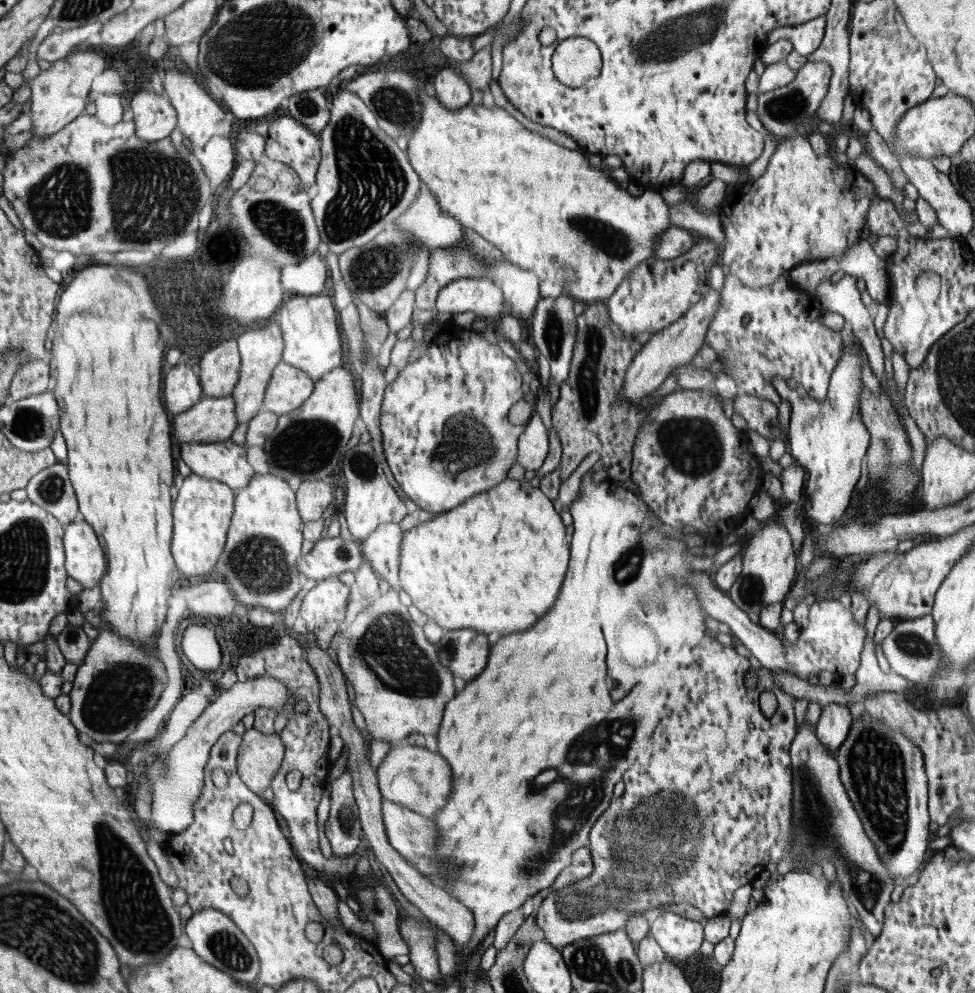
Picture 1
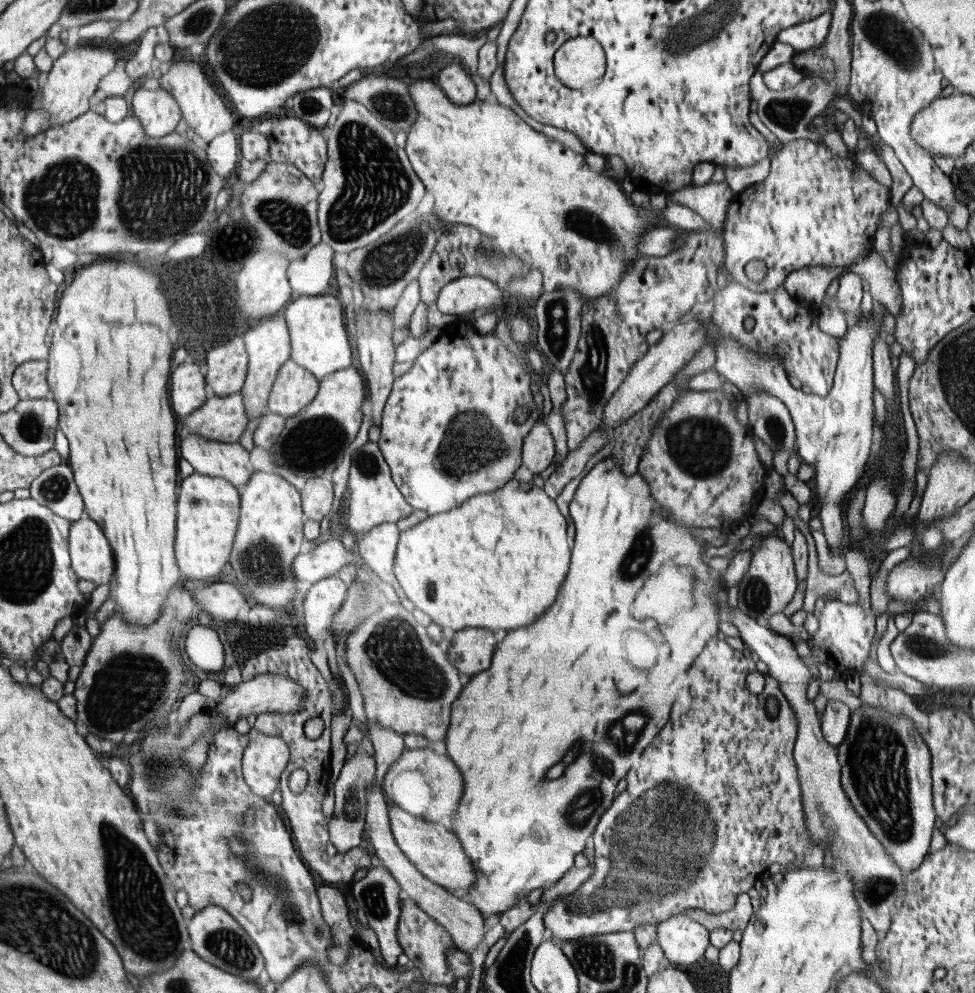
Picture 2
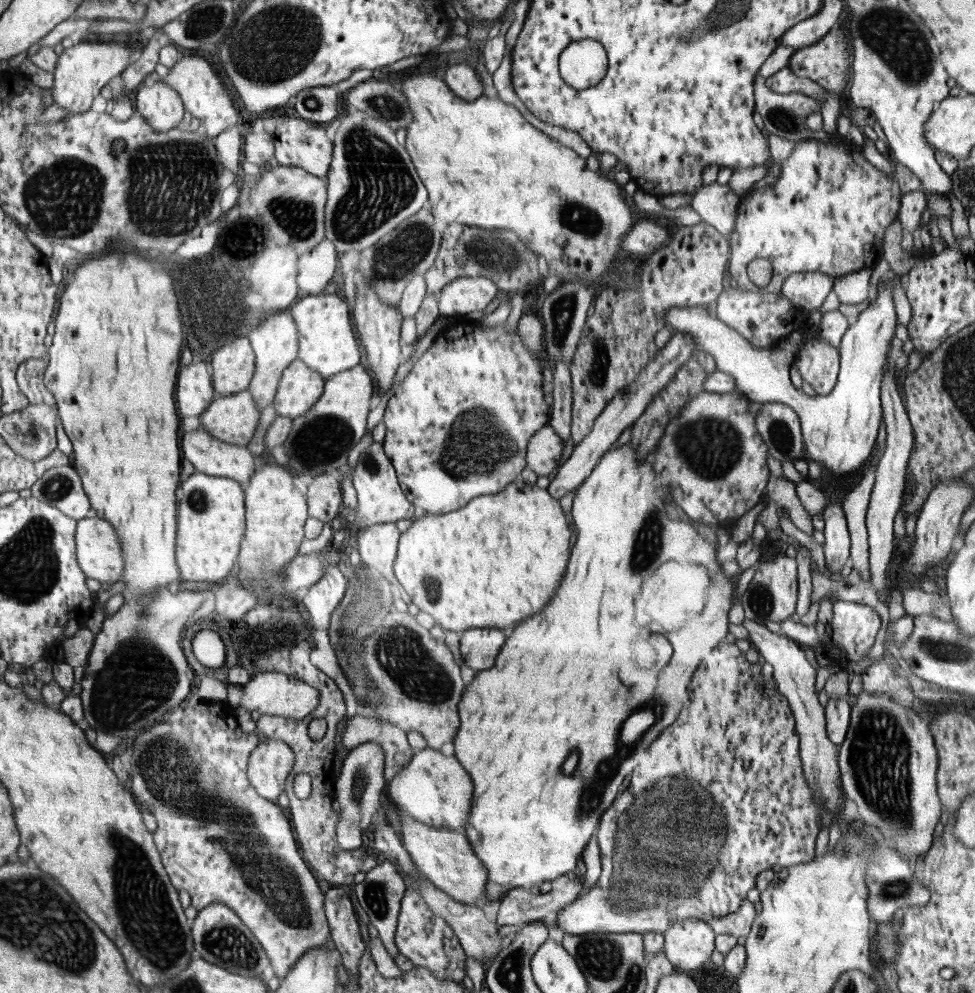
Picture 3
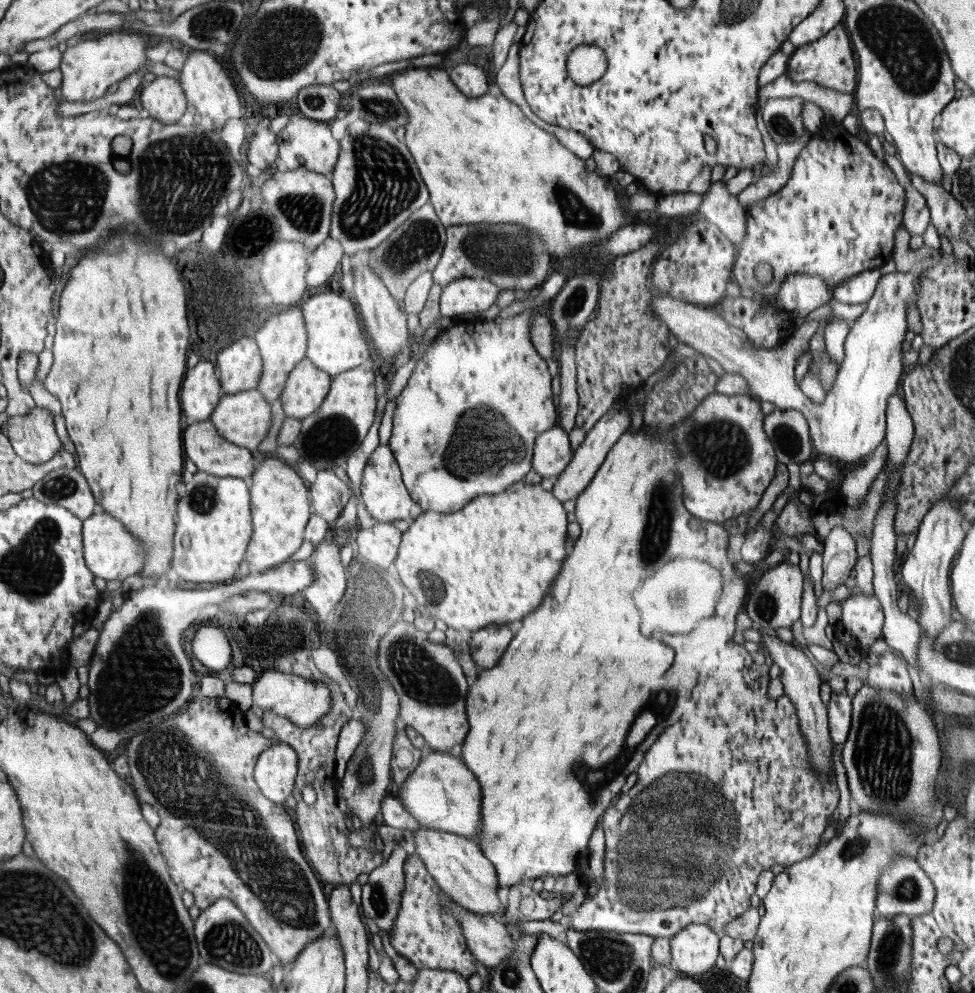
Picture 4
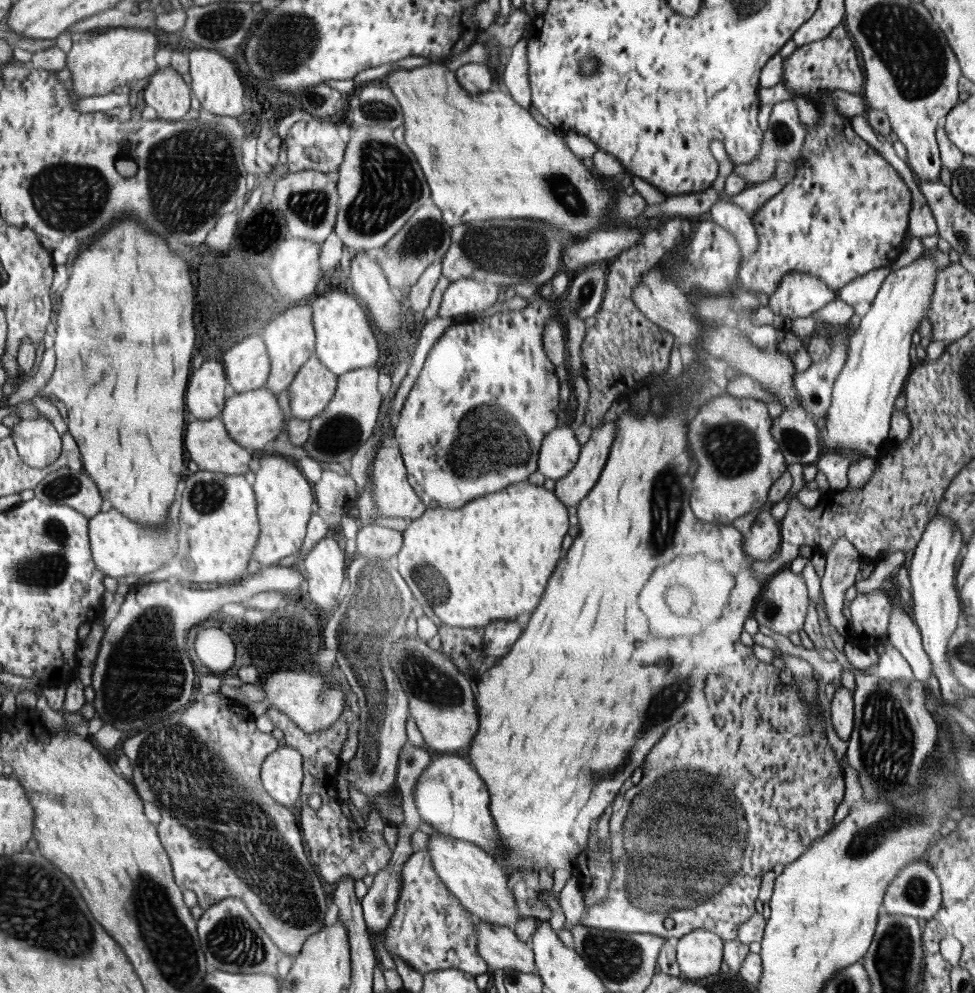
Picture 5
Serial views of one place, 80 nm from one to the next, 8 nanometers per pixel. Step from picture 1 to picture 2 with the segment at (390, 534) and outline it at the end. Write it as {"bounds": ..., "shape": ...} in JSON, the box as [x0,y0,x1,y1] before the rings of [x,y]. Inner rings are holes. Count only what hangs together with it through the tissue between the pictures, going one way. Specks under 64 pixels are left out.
{"bounds":[356,523,400,586],"shape":[[[383,523],[356,539],[356,552],[363,559],[362,565],[374,568],[382,580],[392,582],[394,586],[396,580],[392,569],[400,533],[396,523]]]}

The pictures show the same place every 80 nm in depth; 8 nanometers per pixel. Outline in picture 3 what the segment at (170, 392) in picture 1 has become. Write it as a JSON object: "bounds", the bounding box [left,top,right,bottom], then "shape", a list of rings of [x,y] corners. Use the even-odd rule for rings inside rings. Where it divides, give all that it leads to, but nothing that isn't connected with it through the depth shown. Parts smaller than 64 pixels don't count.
{"bounds":[176,361,214,417],"shape":[[[203,361],[186,365],[179,374],[176,402],[184,417],[200,417],[214,401],[214,380]]]}

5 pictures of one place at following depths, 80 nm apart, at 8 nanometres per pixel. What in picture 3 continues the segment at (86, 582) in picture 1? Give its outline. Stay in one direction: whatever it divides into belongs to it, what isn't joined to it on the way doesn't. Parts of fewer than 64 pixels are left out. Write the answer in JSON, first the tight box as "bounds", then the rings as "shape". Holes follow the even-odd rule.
{"bounds":[75,515,127,586],"shape":[[[98,515],[93,518],[83,518],[78,521],[75,534],[76,546],[78,547],[78,562],[84,574],[88,578],[94,578],[105,586],[118,582],[127,568],[126,559],[123,556],[123,547],[120,544],[119,535],[115,527],[105,518]]]}

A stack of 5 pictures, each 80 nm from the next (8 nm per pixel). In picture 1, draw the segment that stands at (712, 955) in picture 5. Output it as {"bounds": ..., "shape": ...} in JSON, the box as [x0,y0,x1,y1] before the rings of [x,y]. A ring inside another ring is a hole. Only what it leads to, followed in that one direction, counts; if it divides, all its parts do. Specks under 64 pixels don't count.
{"bounds":[649,911,704,960],"shape":[[[667,911],[658,916],[649,933],[656,939],[668,960],[688,960],[704,942],[704,925]]]}

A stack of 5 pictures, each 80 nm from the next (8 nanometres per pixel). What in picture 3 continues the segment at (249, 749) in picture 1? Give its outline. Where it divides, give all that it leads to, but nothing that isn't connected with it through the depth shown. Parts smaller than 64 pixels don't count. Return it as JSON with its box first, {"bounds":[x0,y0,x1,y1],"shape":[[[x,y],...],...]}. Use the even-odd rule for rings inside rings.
{"bounds":[247,738,295,802],"shape":[[[263,738],[251,755],[247,776],[259,795],[277,802],[289,786],[287,779],[293,775],[294,767],[295,752],[288,743]]]}

